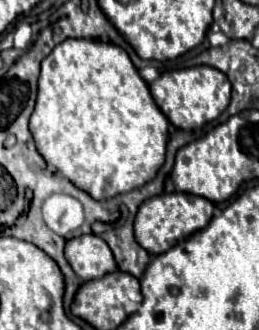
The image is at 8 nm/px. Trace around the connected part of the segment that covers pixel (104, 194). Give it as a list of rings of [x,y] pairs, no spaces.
[[[67,38],[41,62],[37,104],[29,120],[37,152],[57,170],[57,174],[73,182],[91,198],[103,202],[151,182],[165,162],[167,128],[169,120],[159,106],[155,106],[147,84],[123,48],[97,40]]]

